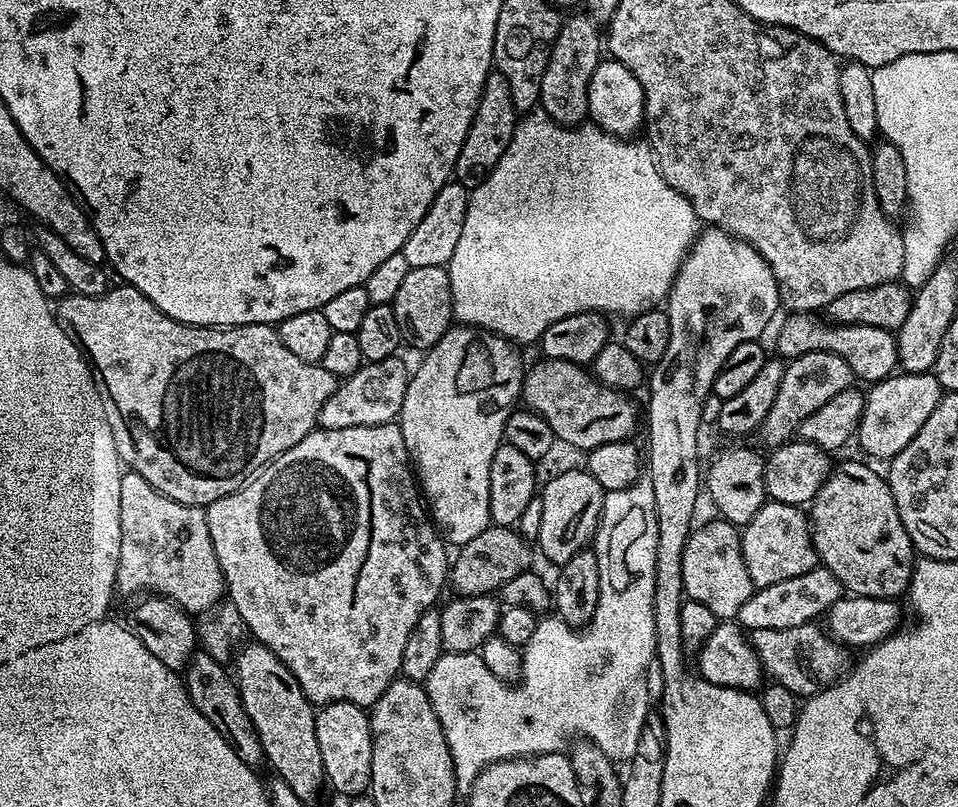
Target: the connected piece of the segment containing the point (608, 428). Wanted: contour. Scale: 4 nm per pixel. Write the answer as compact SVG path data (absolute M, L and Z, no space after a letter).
M541 359L541 364L536 364L527 369L524 374L524 387L522 400L531 411L536 412L546 422L550 422L550 430L554 430L557 441L561 445L569 444L572 448L591 450L598 446L606 446L610 442L629 439L636 428L636 404L633 397L627 392L620 392L616 388L603 387L599 380L592 375L587 367L566 362L565 360Z

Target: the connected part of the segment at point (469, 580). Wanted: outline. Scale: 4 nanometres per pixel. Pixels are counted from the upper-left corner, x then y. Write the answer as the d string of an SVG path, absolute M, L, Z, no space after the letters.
M489 526L486 530L482 530L482 534L478 534L478 538L470 538L470 542L466 542L465 544L459 545L458 551L460 552L457 554L455 553L454 559L451 561L450 564L450 584L452 584L457 589L455 590L461 596L487 596L489 594L495 593L497 590L500 590L504 584L510 582L512 578L518 577L518 575L522 574L523 572L529 571L533 567L532 564L532 552L534 556L534 548L528 540L524 539L523 536L520 535L519 531L515 527L511 528L502 528L499 526Z

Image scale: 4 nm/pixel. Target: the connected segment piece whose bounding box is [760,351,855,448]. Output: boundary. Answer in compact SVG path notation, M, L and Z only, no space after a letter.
M812 351L810 354L793 357L785 365L778 395L760 427L760 434L766 437L767 447L780 447L787 443L799 431L802 421L834 398L835 394L853 387L854 381L852 367L840 355Z

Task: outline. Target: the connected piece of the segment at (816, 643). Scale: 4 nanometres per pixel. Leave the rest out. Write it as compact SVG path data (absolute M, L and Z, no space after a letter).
M819 623L790 626L786 630L751 629L752 648L758 654L765 673L775 683L786 686L798 698L807 698L835 684L849 667L845 645L828 635Z

